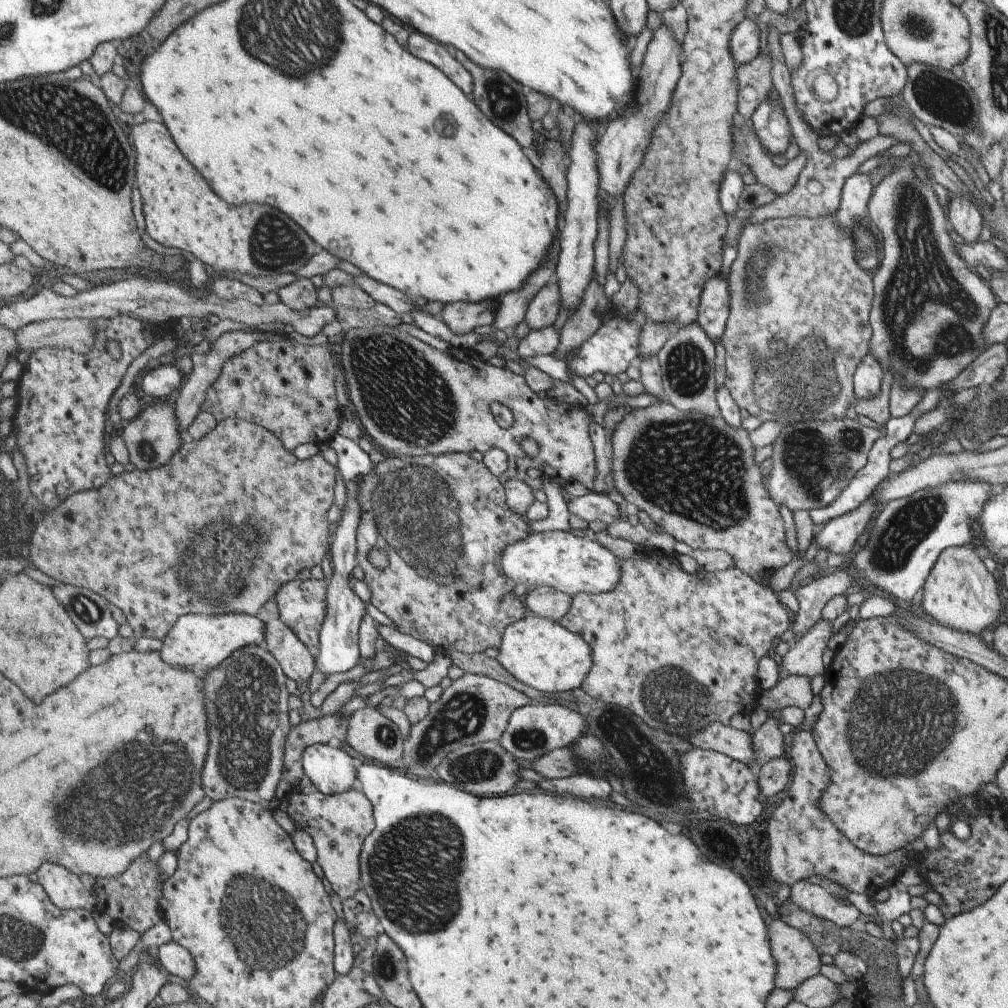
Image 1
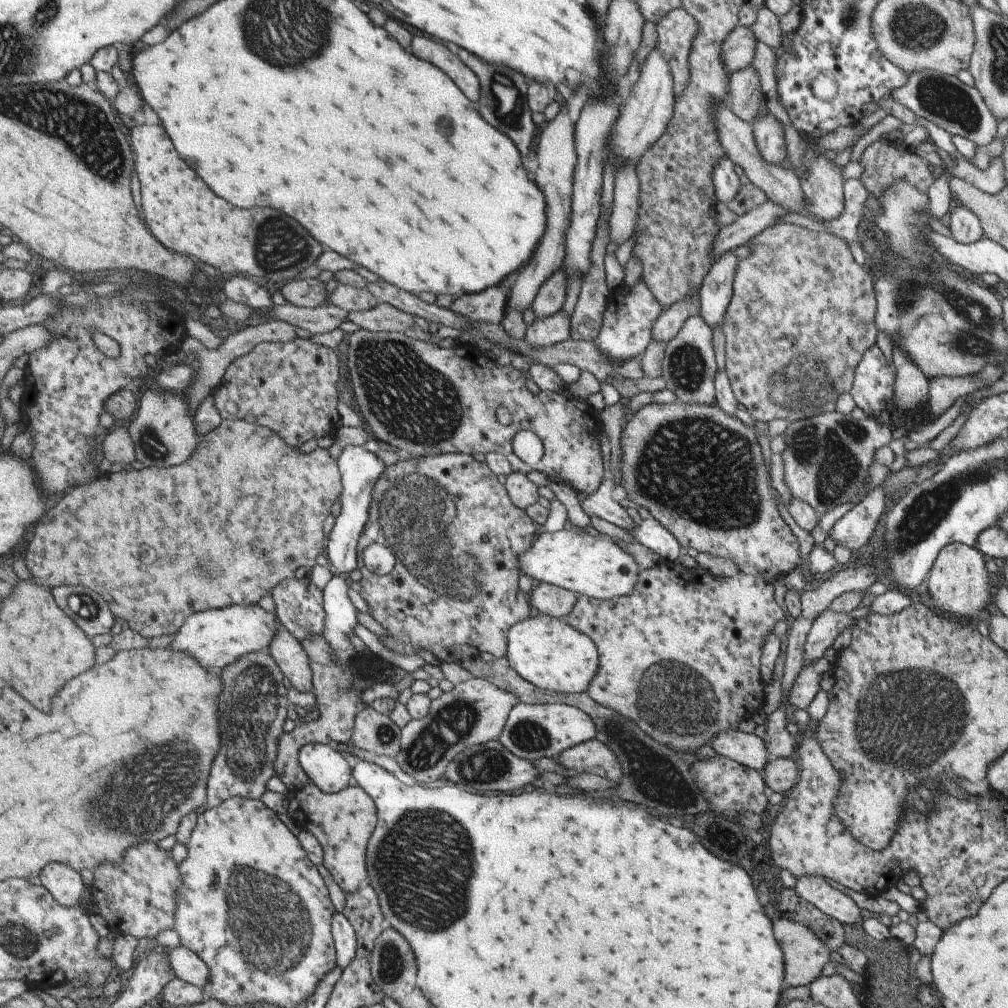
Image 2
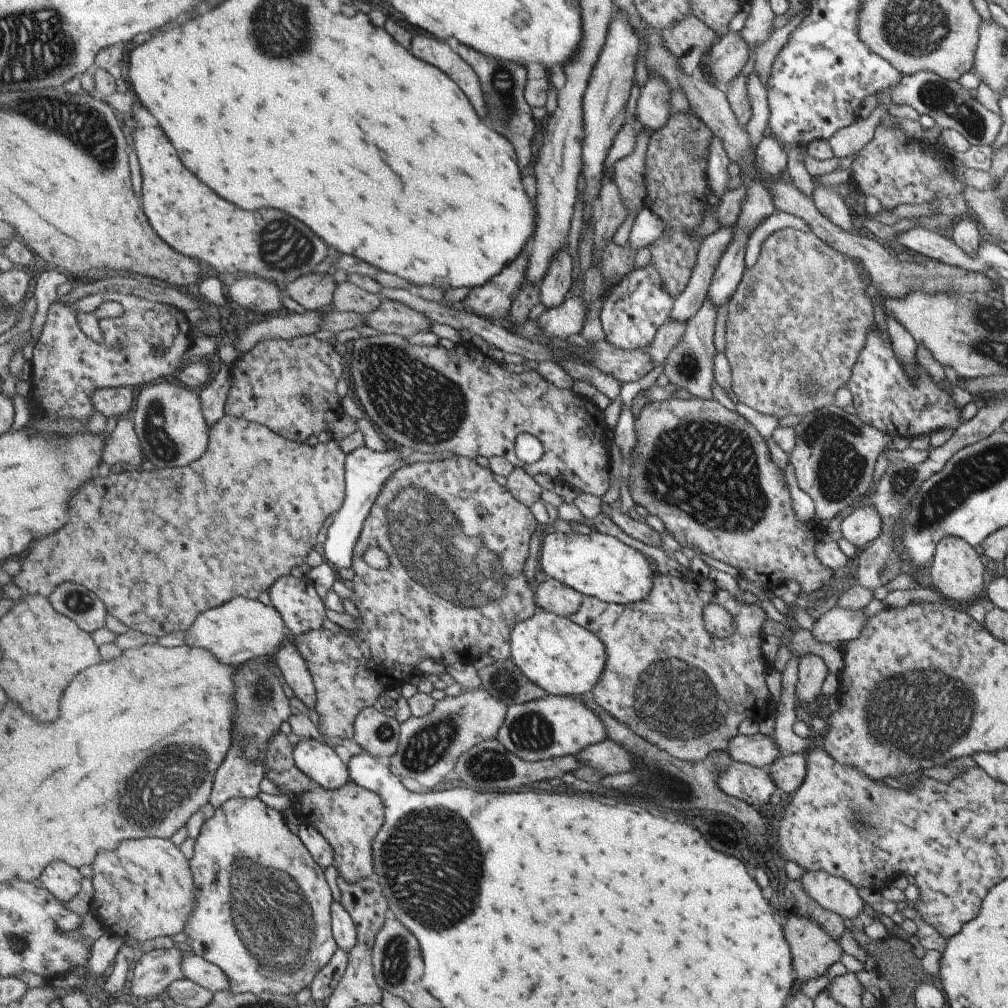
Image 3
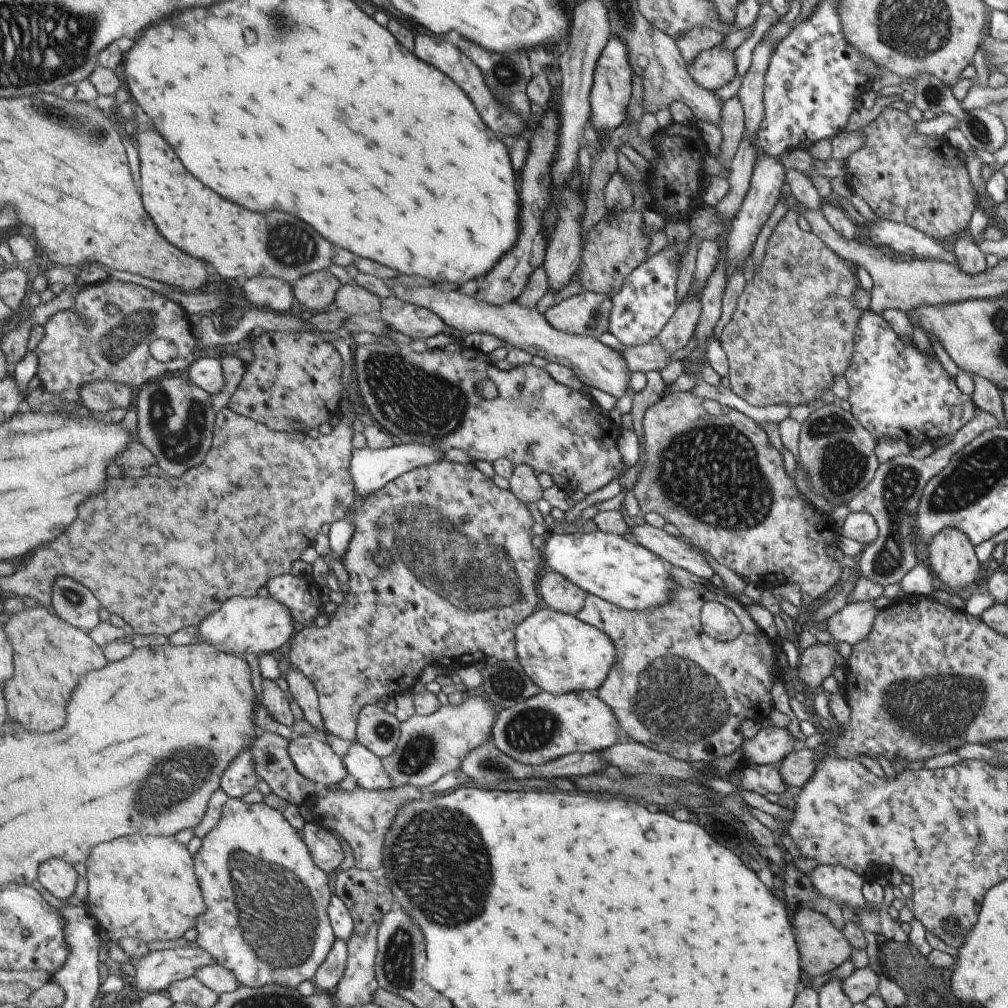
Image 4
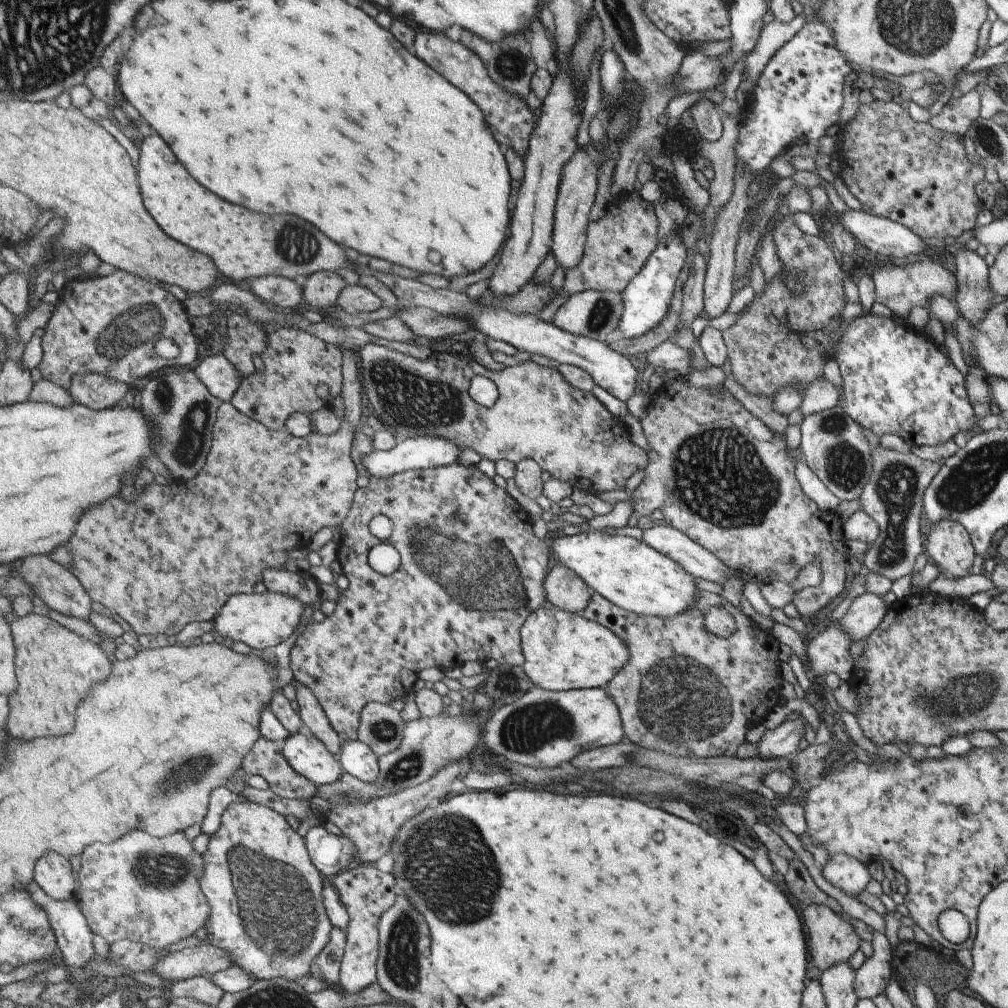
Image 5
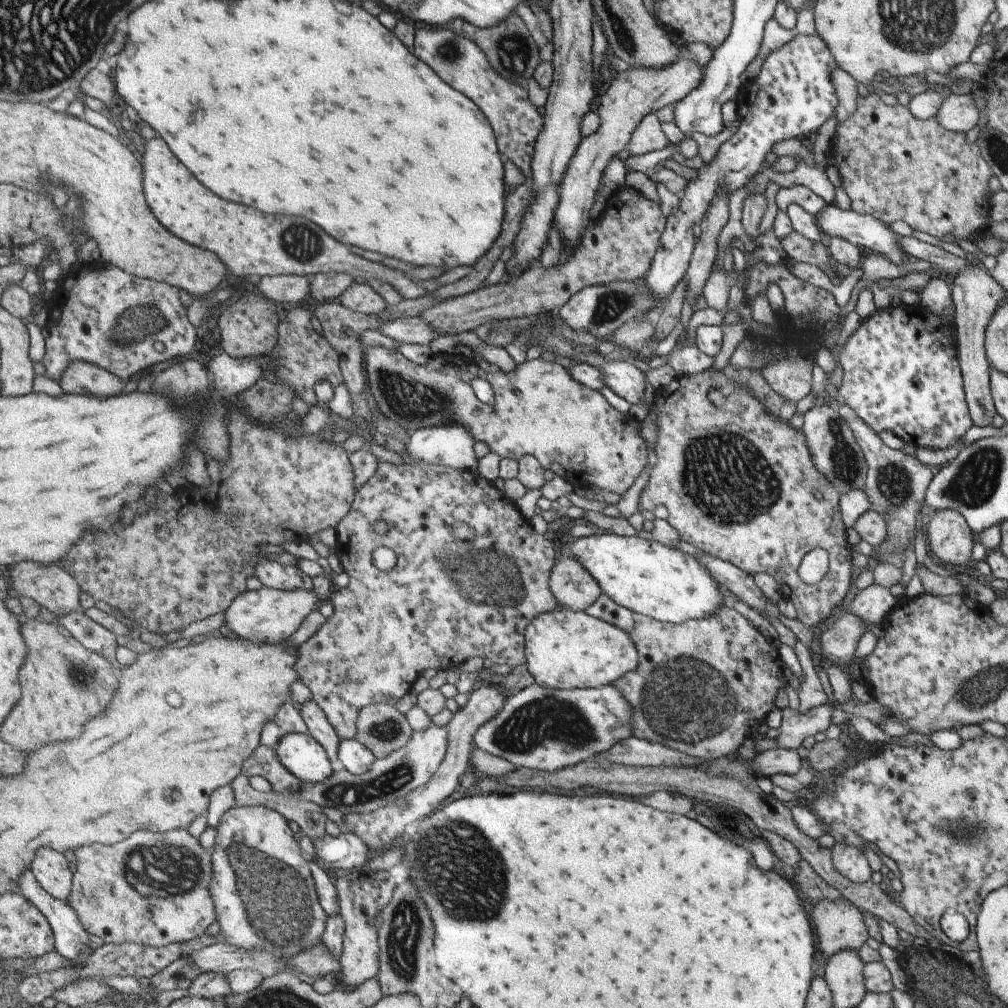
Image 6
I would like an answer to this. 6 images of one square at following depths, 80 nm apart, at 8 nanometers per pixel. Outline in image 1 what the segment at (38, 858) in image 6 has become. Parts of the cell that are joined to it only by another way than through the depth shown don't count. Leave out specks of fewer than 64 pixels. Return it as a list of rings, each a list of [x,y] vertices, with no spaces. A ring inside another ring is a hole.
[[[45,864],[37,874],[51,900],[62,909],[98,910],[99,896],[87,891],[79,875],[59,864]]]

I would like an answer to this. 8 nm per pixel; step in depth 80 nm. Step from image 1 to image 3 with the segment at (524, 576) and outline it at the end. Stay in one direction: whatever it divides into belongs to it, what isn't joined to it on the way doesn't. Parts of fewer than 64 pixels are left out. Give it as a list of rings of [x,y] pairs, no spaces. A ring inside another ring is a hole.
[[[596,530],[553,533],[546,531],[541,538],[539,562],[543,572],[556,578],[585,596],[597,597],[608,603],[628,605],[642,601],[652,591],[653,579],[657,572],[651,568],[647,557],[621,542],[616,536],[601,534]]]

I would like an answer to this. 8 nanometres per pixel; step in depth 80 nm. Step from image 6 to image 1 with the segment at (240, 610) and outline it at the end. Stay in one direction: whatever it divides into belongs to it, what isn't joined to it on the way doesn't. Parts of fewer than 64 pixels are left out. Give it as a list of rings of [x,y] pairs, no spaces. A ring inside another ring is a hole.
[[[191,613],[183,615],[163,639],[164,645],[160,655],[172,667],[185,667],[205,678],[210,671],[224,663],[235,651],[253,645],[265,645],[266,623],[247,613],[225,613],[207,615]]]

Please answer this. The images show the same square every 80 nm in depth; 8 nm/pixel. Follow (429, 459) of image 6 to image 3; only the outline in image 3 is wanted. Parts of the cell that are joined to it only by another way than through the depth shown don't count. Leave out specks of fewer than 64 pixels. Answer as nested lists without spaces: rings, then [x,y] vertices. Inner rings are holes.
[[[368,446],[357,447],[348,454],[346,460],[346,499],[344,506],[335,514],[332,524],[328,527],[327,538],[321,550],[325,560],[336,570],[352,568],[355,545],[362,535],[364,522],[367,520],[372,506],[382,493],[385,483],[401,468],[407,466],[403,460],[407,451],[393,446],[386,451],[374,451]]]

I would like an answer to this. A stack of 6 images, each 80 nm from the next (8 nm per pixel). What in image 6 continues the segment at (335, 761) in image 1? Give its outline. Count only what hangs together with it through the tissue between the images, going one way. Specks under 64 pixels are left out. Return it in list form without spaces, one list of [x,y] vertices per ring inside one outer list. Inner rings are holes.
[[[284,733],[276,753],[285,768],[303,782],[320,783],[335,772],[327,749],[310,733]]]

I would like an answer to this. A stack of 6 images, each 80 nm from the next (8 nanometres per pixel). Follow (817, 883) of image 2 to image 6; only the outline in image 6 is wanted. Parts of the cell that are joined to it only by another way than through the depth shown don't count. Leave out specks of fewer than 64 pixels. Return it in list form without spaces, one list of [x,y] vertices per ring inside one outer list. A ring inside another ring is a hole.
[[[834,843],[831,850],[832,865],[845,878],[854,883],[862,883],[870,878],[871,868],[863,852],[857,847],[845,843]]]

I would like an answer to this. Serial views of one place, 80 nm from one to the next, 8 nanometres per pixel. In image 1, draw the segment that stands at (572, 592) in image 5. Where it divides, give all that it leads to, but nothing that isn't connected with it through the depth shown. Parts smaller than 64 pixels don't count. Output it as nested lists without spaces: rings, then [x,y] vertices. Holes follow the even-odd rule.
[[[540,586],[529,590],[524,601],[530,614],[560,622],[571,610],[574,597],[550,586]]]

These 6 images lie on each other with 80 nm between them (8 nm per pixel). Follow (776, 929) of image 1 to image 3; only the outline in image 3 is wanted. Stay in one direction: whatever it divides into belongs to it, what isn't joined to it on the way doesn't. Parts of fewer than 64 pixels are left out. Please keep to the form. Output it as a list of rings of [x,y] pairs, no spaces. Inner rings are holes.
[[[791,915],[782,920],[782,931],[790,948],[792,974],[801,982],[821,976],[841,956],[839,942],[808,917]]]

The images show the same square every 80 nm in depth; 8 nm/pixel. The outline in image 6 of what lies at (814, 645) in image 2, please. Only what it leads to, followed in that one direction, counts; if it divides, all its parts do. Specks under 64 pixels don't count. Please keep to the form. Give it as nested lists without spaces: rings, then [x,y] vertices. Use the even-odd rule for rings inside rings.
[[[872,583],[854,596],[849,613],[862,618],[866,630],[874,630],[896,603],[896,598],[889,593],[887,587]]]

